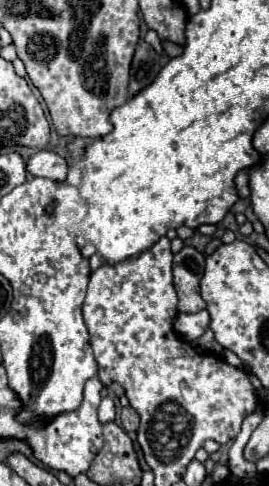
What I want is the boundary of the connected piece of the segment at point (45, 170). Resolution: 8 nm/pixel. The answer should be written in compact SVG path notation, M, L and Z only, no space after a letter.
M39 150L37 154L33 154L27 164L25 164L27 172L33 176L43 176L43 178L51 178L51 180L65 180L67 176L67 162L49 150Z

